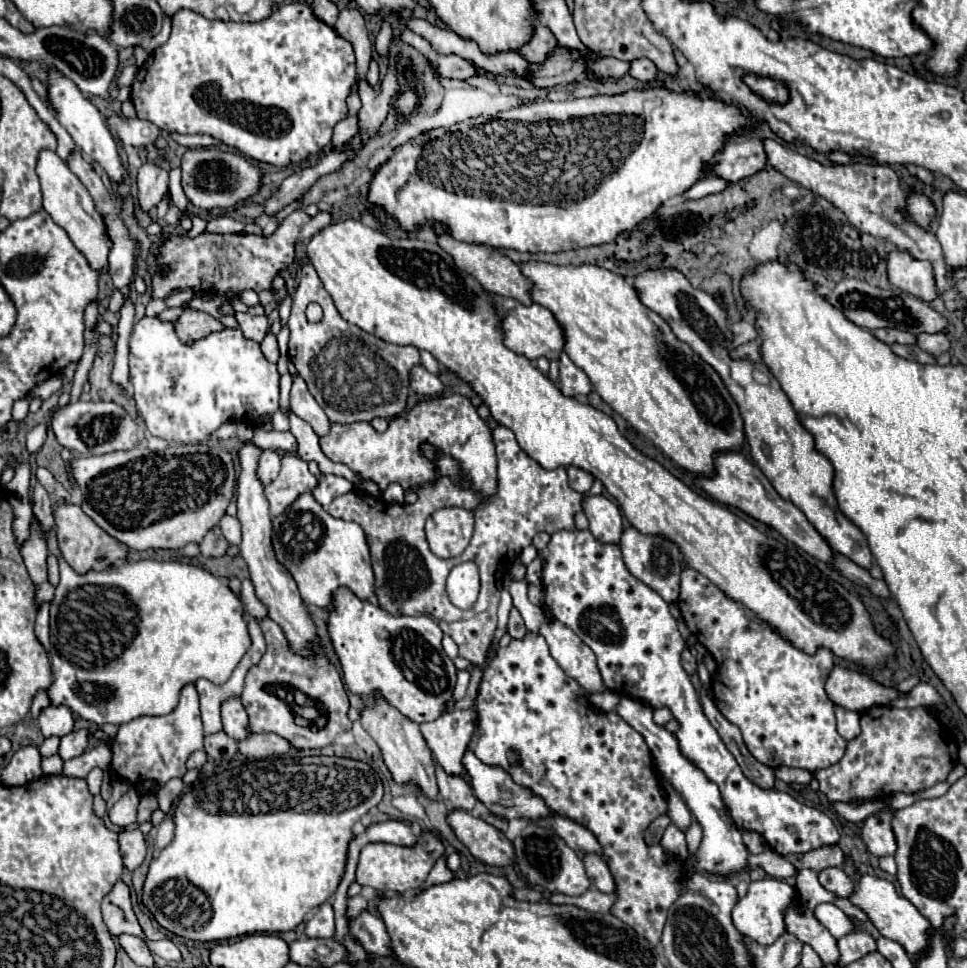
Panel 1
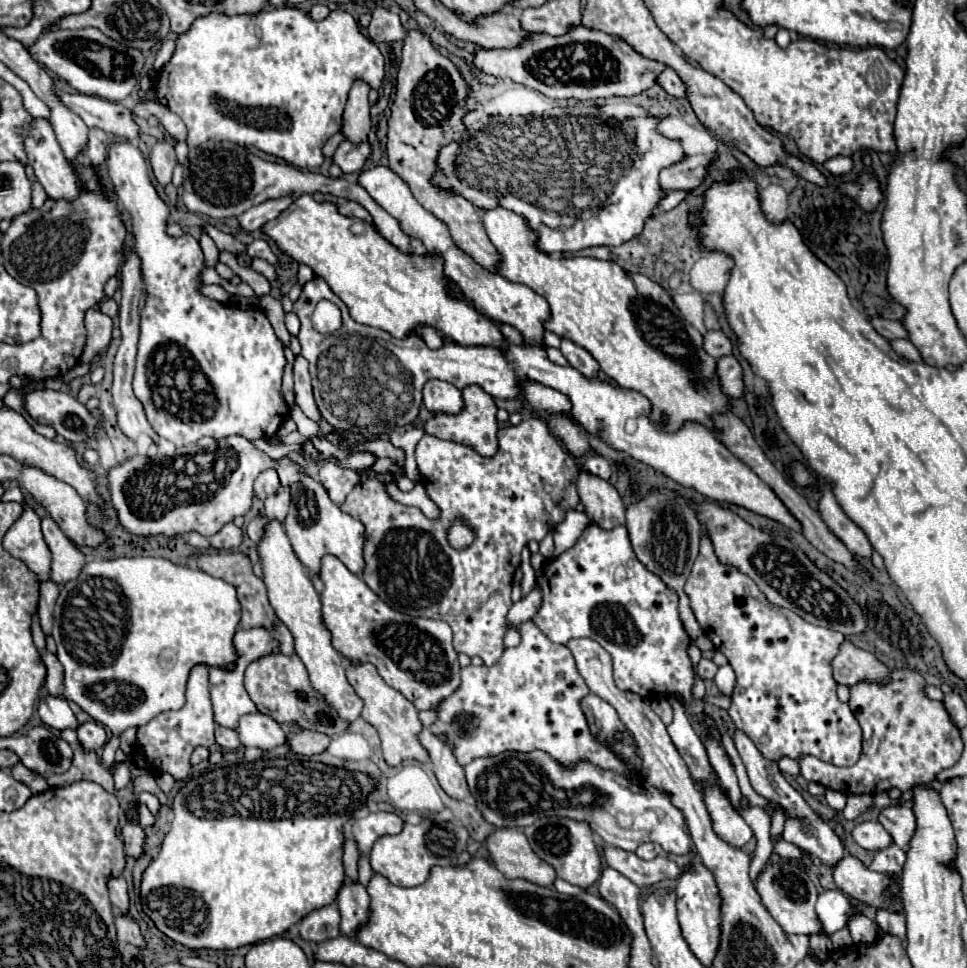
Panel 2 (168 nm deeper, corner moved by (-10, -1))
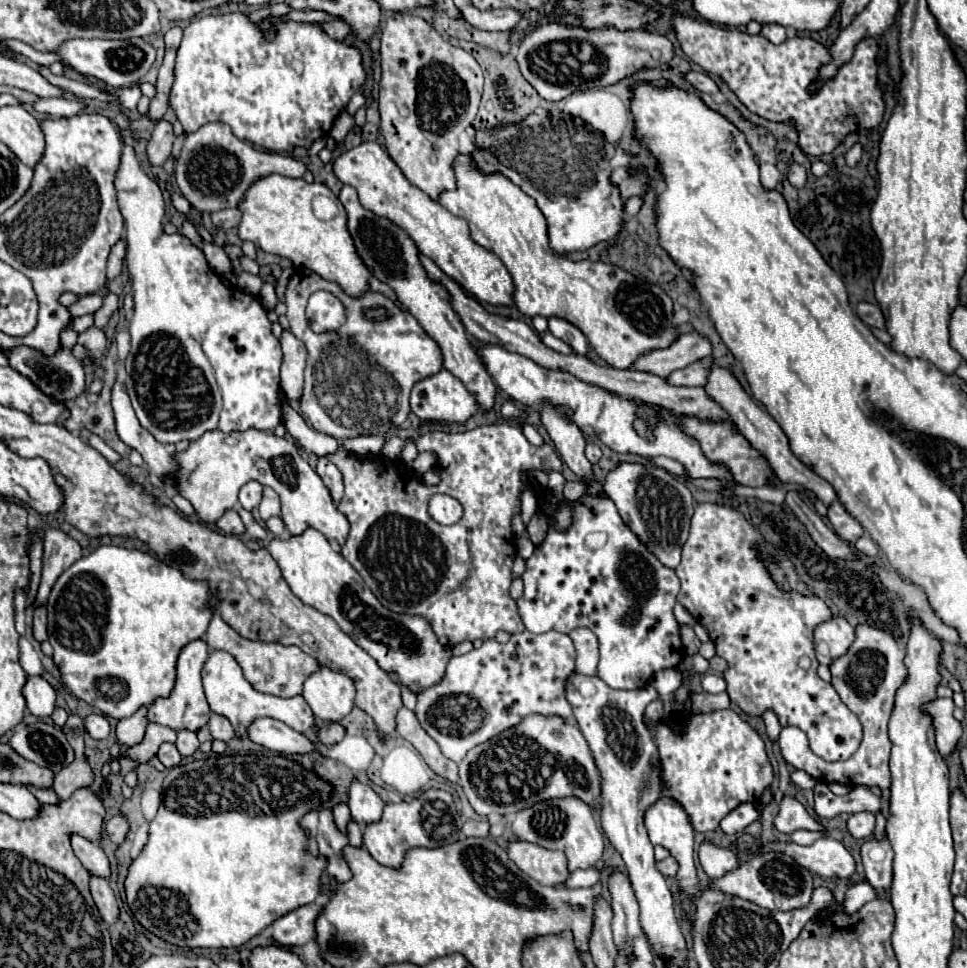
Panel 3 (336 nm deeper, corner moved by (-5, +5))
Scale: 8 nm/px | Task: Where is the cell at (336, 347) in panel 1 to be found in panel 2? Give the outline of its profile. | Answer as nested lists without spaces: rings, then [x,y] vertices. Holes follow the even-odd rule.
[[[314,278],[302,286],[302,294],[294,302],[292,312],[300,318],[298,340],[302,356],[310,362],[316,406],[336,432],[352,432],[372,440],[388,434],[392,428],[412,424],[420,410],[422,388],[430,378],[450,382],[460,390],[468,384],[480,384],[490,396],[504,400],[520,398],[522,382],[538,382],[564,394],[572,404],[572,420],[612,450],[624,452],[630,458],[660,470],[674,482],[692,488],[710,500],[744,506],[800,532],[796,520],[788,516],[788,508],[776,500],[772,488],[768,488],[742,460],[732,456],[708,428],[696,422],[684,422],[678,430],[668,432],[664,430],[666,418],[662,418],[660,424],[652,422],[648,398],[636,390],[620,388],[598,378],[586,378],[572,366],[558,366],[548,360],[542,346],[460,346],[452,340],[444,340],[438,350],[432,350],[418,334],[394,338],[380,328],[354,322],[346,304],[322,278]],[[324,298],[332,300],[342,310],[344,326],[334,336],[324,336],[310,324],[314,304]]]

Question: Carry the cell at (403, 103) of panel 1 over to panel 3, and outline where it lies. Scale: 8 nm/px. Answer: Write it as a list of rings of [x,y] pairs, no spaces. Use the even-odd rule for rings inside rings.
[[[395,12],[387,18],[381,34],[381,68],[379,130],[385,138],[385,150],[415,188],[425,192],[431,200],[439,200],[443,190],[455,190],[453,164],[459,156],[459,134],[473,122],[483,94],[481,66],[471,54],[443,40],[423,18],[417,18],[409,12]]]

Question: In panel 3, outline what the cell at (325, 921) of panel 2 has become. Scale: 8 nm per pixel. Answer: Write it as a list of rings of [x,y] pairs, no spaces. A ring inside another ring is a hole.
[[[323,904],[301,906],[281,918],[273,926],[273,940],[281,946],[303,946],[307,940],[315,938],[315,914],[323,910]]]

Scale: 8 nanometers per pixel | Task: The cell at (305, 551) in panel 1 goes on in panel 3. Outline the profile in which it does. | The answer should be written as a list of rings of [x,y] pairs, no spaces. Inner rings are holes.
[[[253,428],[231,434],[205,432],[199,440],[191,442],[187,450],[175,452],[173,458],[179,466],[179,470],[169,476],[173,480],[173,488],[193,504],[199,520],[205,524],[215,524],[239,502],[241,486],[249,480],[257,480],[263,486],[271,486],[281,496],[281,520],[291,536],[299,536],[303,530],[315,528],[339,546],[347,540],[351,524],[337,510],[323,480],[309,466],[309,462],[303,460],[293,440]]]

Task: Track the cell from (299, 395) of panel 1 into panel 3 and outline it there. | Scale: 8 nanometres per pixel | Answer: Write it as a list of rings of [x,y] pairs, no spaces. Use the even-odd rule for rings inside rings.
[[[283,332],[281,348],[283,348],[283,364],[281,364],[283,392],[289,400],[299,400],[299,394],[303,392],[303,370],[305,370],[307,348],[291,332]]]

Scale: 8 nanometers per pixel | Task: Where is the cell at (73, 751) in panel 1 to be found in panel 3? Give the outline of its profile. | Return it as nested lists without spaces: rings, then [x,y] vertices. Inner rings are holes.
[[[91,714],[83,722],[85,722],[85,730],[91,734],[91,738],[105,740],[109,736],[109,722],[103,714]]]

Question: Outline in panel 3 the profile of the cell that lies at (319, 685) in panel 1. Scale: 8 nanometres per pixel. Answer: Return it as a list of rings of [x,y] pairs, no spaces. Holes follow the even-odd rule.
[[[213,614],[213,620],[211,620],[209,630],[203,640],[207,642],[209,648],[227,650],[229,654],[233,654],[233,658],[239,662],[247,682],[251,682],[251,686],[255,686],[255,690],[259,690],[261,694],[271,694],[271,696],[279,696],[279,698],[299,696],[299,694],[303,694],[303,682],[307,680],[307,676],[319,668],[315,658],[311,658],[297,646],[281,646],[275,642],[253,642],[253,640],[239,636],[231,626],[227,626],[221,620],[219,614]]]

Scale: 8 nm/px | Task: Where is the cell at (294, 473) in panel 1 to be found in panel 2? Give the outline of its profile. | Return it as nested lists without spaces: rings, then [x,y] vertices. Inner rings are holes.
[[[280,488],[274,496],[270,496],[264,502],[264,514],[270,520],[284,522],[286,514],[288,514],[288,506],[290,506],[290,492],[288,492],[288,488]]]

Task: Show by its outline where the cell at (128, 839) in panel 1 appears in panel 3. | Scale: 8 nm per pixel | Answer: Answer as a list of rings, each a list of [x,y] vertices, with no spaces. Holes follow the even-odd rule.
[[[113,816],[107,820],[105,824],[105,830],[107,830],[107,836],[115,842],[115,844],[121,844],[129,832],[129,822],[123,818],[123,816]]]

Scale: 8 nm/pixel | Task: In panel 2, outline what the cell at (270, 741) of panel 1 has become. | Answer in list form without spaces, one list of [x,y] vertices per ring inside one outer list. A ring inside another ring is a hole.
[[[302,730],[296,736],[288,734],[288,746],[292,748],[292,752],[296,754],[320,754],[328,748],[330,744],[330,736],[322,734],[322,732],[312,732],[312,730]]]

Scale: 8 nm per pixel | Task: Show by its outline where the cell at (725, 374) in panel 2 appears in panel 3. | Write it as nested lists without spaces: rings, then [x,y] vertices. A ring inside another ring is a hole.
[[[703,358],[683,370],[675,370],[669,374],[669,382],[675,386],[705,386],[707,384],[707,374],[711,372],[711,366],[715,364],[715,358]]]

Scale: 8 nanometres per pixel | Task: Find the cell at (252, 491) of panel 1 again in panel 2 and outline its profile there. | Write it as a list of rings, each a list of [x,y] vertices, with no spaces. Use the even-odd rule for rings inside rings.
[[[272,520],[266,528],[266,536],[258,542],[258,554],[262,560],[262,570],[264,570],[264,582],[268,588],[268,598],[272,608],[276,610],[278,618],[290,628],[296,640],[296,654],[302,658],[304,666],[308,668],[312,688],[322,694],[322,698],[338,712],[342,720],[356,720],[363,709],[363,701],[358,698],[356,690],[350,686],[342,656],[334,650],[330,642],[330,632],[322,624],[320,616],[320,600],[318,594],[312,586],[312,578],[302,566],[302,562],[296,558],[288,536],[284,534],[284,528],[280,522]]]

